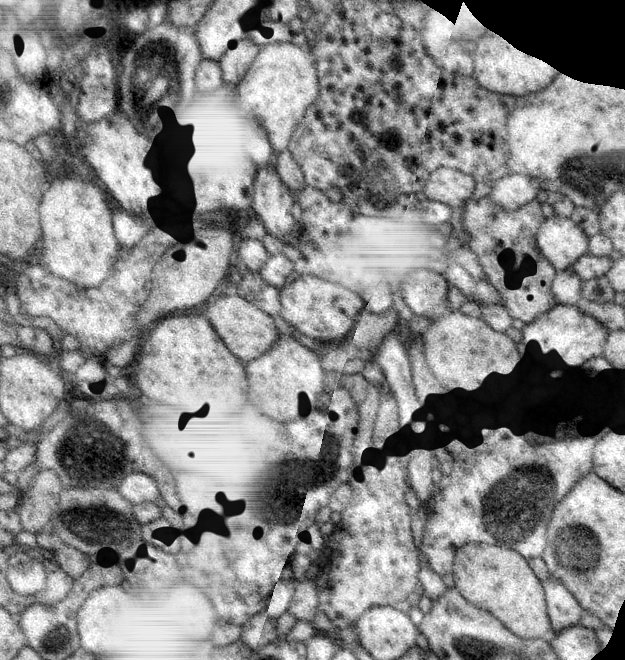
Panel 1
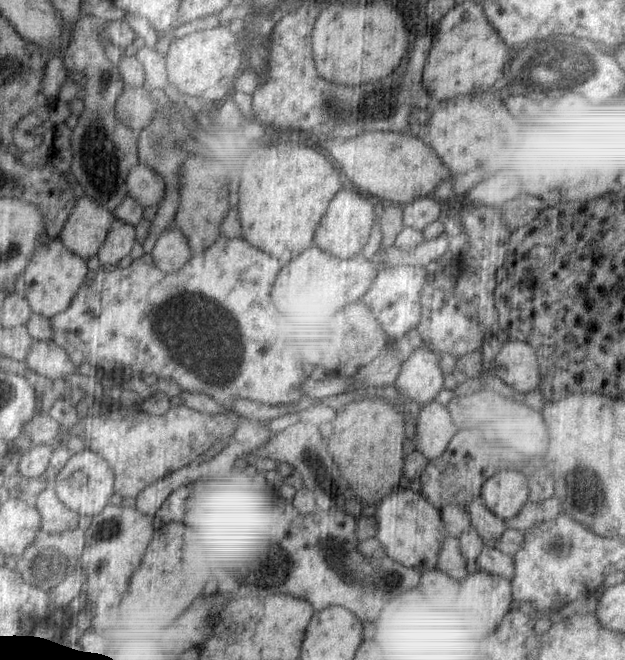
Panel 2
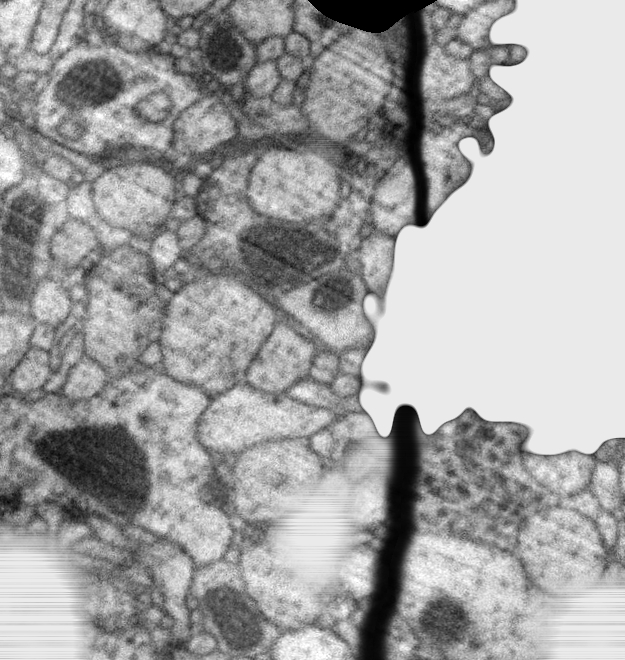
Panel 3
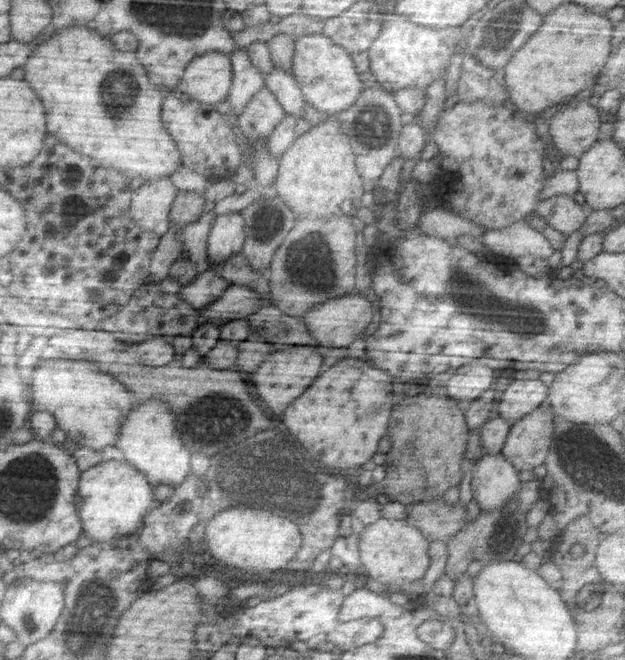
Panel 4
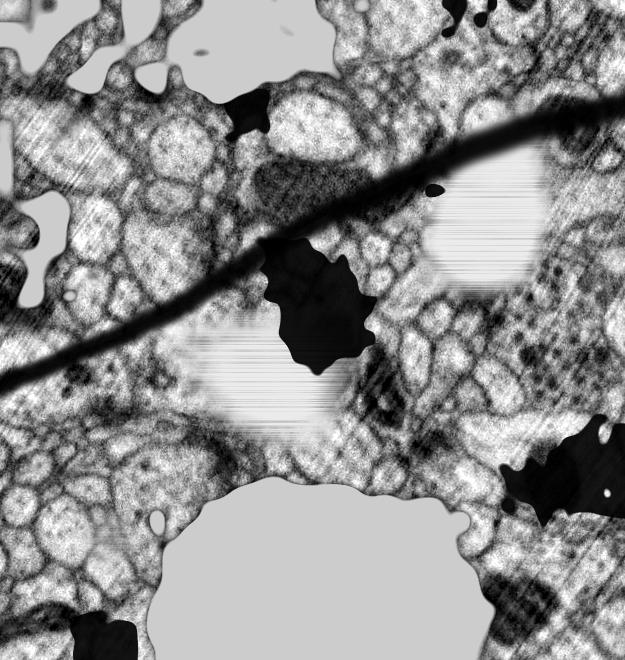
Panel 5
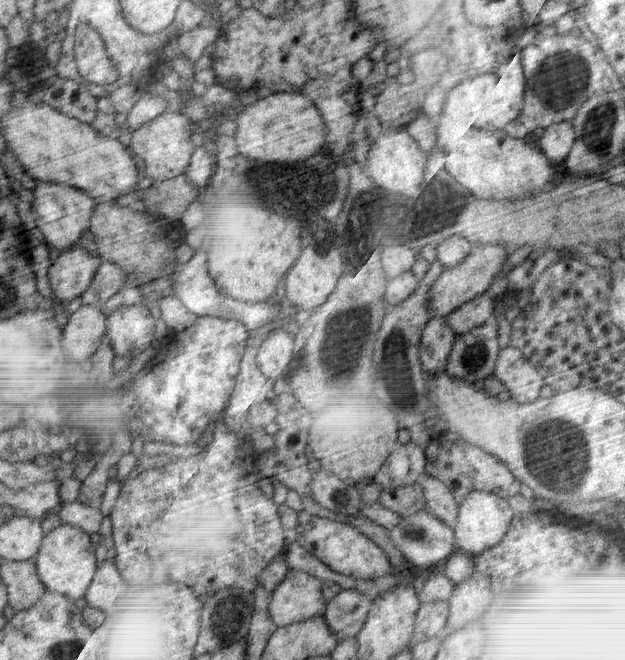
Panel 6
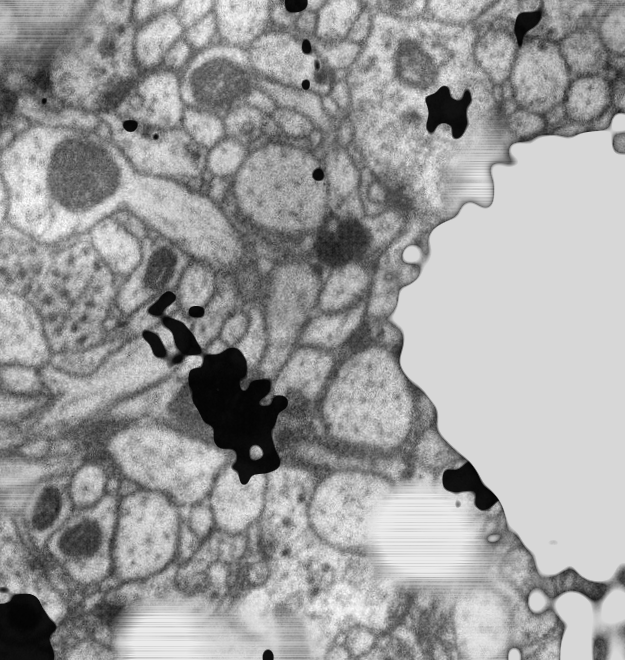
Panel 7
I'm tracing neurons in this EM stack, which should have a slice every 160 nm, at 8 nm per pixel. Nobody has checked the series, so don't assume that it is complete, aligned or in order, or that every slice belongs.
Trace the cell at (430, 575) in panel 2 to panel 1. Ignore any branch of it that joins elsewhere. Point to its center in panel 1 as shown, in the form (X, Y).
(622, 348)

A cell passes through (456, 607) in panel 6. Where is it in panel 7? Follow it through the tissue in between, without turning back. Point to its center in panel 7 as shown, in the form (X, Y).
(153, 38)

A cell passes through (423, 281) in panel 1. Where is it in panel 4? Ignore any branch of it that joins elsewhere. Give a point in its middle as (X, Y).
(227, 235)

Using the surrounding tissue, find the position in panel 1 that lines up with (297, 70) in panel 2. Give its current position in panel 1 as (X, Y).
(70, 308)

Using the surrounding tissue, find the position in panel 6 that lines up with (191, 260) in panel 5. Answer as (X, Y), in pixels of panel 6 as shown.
(170, 251)

